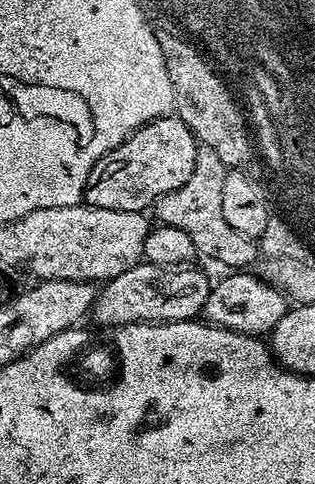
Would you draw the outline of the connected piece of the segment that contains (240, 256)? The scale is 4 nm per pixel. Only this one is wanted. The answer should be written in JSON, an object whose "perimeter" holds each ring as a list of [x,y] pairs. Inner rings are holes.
{"perimeter":[[[198,146],[197,156],[195,157],[195,169],[191,177],[179,189],[169,191],[166,195],[161,196],[155,204],[155,212],[162,224],[175,229],[183,229],[187,237],[191,237],[194,252],[198,256],[206,255],[209,259],[214,259],[217,263],[222,263],[225,269],[249,269],[252,263],[259,259],[259,247],[254,240],[249,239],[243,233],[236,229],[231,229],[227,217],[223,217],[223,181],[227,168],[223,161],[219,159],[218,153],[215,153],[209,146]]]}

